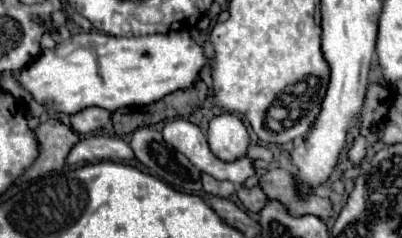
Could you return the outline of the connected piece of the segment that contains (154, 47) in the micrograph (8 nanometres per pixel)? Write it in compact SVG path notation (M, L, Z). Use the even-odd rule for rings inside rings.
M188 31L148 37L80 33L58 43L54 51L44 49L36 61L22 69L18 81L38 103L50 105L58 113L72 115L92 105L116 111L130 105L150 105L168 93L192 87L208 63L204 47Z

